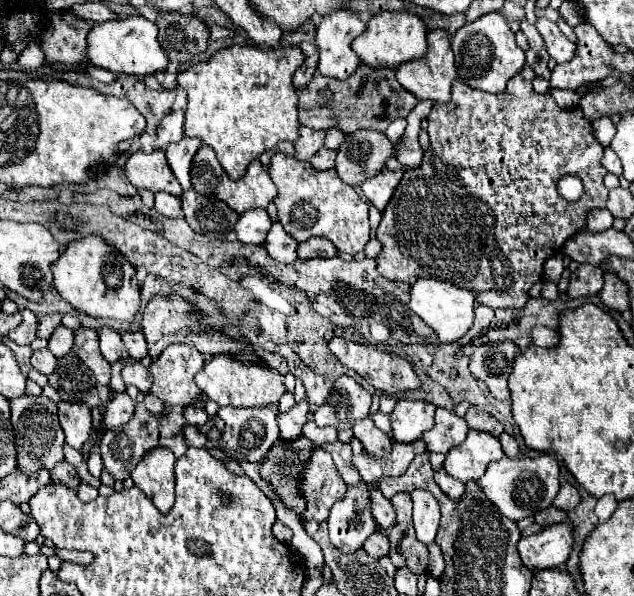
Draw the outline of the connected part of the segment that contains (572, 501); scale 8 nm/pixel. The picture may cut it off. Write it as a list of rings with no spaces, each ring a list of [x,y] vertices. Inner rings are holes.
[[[563,484],[561,490],[559,490],[559,494],[553,500],[553,506],[561,508],[565,512],[571,512],[579,504],[579,500],[581,500],[581,496],[579,496],[577,488],[573,488],[571,484]]]

